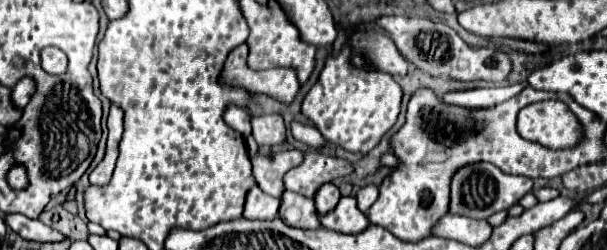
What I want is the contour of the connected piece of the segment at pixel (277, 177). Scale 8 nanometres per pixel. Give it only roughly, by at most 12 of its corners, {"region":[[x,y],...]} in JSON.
{"region":[[302,150],[254,156],[258,186],[276,198],[284,194],[284,174],[304,158]]}

